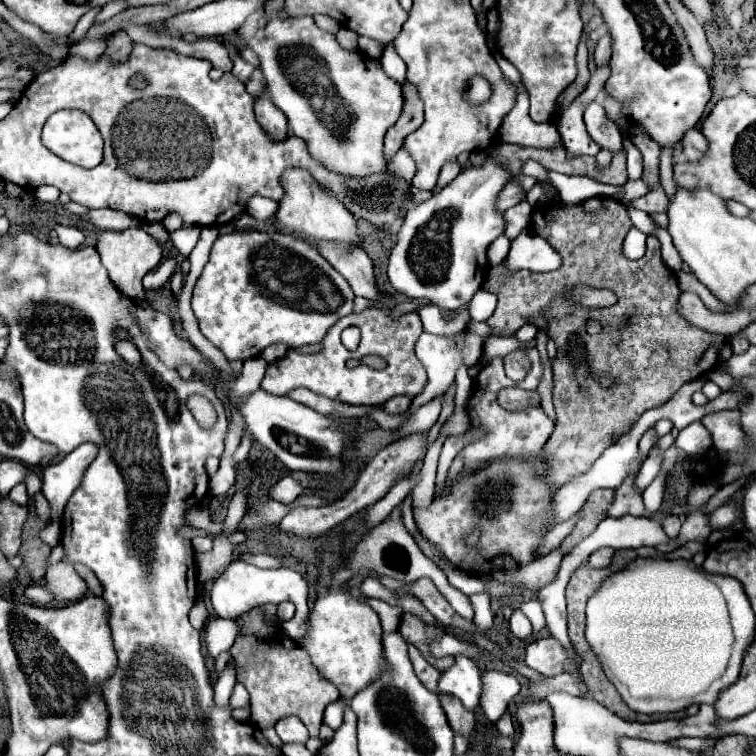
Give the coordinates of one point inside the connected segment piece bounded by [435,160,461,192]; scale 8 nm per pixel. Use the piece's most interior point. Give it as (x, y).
(450, 170)

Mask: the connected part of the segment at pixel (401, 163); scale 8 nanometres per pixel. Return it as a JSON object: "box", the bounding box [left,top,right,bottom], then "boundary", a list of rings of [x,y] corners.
{"box":[389,148,417,186],"boundary":[[[399,148],[399,152],[389,160],[389,172],[411,186],[411,180],[417,174],[417,164],[413,158],[409,158],[405,148]]]}

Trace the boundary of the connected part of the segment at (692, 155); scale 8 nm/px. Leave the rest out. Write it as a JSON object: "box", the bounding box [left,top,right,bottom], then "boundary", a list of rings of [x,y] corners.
{"box":[681,128,707,160],"boundary":[[[689,128],[685,132],[685,136],[681,138],[681,148],[683,148],[683,154],[687,156],[687,160],[699,160],[703,156],[703,152],[707,150],[707,140],[705,136],[697,130],[697,128]]]}

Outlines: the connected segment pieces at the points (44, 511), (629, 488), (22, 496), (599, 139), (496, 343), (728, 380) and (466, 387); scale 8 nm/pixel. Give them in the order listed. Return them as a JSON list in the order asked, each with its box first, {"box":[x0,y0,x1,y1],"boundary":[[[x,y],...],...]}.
[{"box":[34,493,50,523],"boundary":[[[42,493],[34,495],[34,502],[36,505],[37,515],[42,521],[48,523],[50,521],[50,506]]]},{"box":[609,476,648,517],"boundary":[[[629,476],[627,482],[617,490],[615,502],[609,508],[609,516],[619,517],[623,514],[635,514],[635,516],[647,516],[648,512],[643,505],[642,493],[635,487],[635,476]]]},{"box":[9,484,29,506],"boundary":[[[17,484],[17,486],[9,492],[9,498],[11,498],[15,504],[19,504],[19,506],[27,506],[29,496],[27,496],[27,488],[25,488],[25,484]]]},{"box":[583,102,621,154],"boundary":[[[589,102],[585,108],[583,108],[583,118],[585,118],[585,124],[587,124],[587,132],[591,134],[591,138],[601,146],[601,148],[607,148],[611,150],[613,154],[617,154],[621,150],[621,132],[617,130],[617,126],[607,120],[607,114],[603,110],[601,104],[595,104],[595,102]]]},{"box":[483,338,521,364],"boundary":[[[489,338],[483,350],[483,364],[489,362],[493,356],[505,356],[517,348],[521,348],[521,342],[517,338]]]},{"box":[705,370,735,390],"boundary":[[[717,370],[707,372],[707,374],[705,374],[705,378],[707,378],[707,380],[711,380],[711,382],[715,382],[721,390],[727,390],[727,386],[731,386],[731,384],[735,382],[729,374],[723,374],[723,372],[717,372]]]},{"box":[454,365,473,410],"boundary":[[[462,365],[455,376],[456,394],[454,398],[454,409],[466,410],[469,394],[472,390],[473,380],[468,376],[468,367]]]}]

